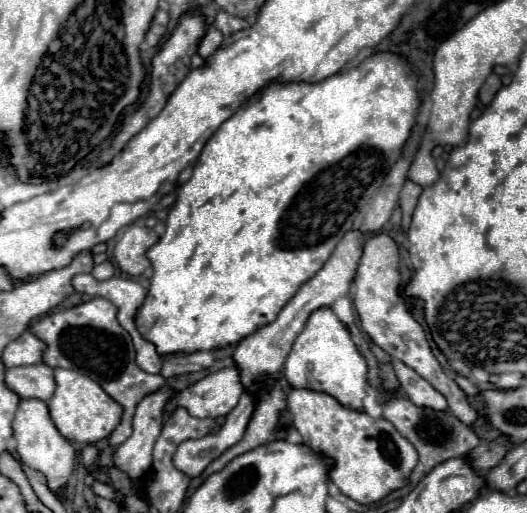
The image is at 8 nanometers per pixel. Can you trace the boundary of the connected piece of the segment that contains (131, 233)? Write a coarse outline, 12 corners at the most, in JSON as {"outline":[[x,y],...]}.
{"outline":[[132,223],[114,245],[114,259],[128,275],[150,265],[146,251],[158,233]]}

